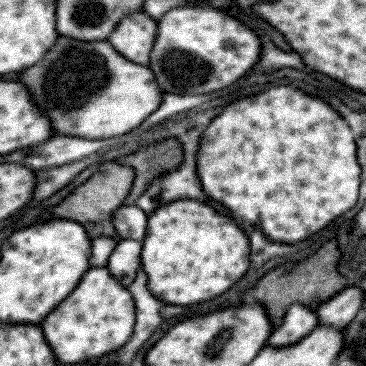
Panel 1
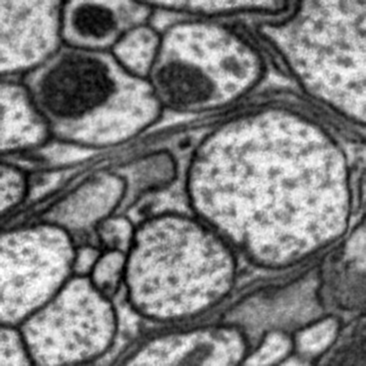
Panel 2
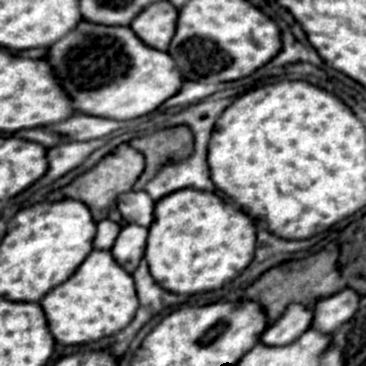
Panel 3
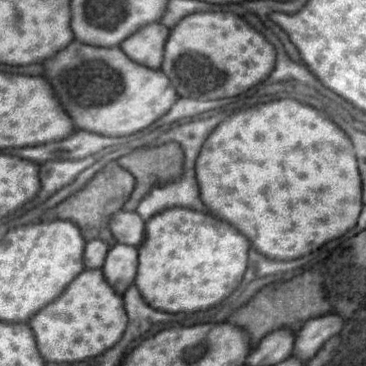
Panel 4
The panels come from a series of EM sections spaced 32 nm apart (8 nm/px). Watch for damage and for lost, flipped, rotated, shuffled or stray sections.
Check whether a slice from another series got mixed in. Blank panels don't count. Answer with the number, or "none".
none

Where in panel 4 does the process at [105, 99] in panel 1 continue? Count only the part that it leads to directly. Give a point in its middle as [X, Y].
[105, 93]

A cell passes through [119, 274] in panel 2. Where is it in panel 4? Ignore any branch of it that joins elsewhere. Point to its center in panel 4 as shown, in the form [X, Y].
[120, 270]

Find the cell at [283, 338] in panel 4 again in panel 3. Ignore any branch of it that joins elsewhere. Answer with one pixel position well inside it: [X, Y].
[296, 321]

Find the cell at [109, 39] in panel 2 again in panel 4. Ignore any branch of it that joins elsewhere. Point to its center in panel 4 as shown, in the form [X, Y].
[107, 9]

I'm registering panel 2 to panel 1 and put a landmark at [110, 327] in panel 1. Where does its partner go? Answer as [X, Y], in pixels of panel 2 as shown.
[89, 335]

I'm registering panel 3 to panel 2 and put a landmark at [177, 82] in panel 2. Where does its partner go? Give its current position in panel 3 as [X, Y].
[195, 55]

